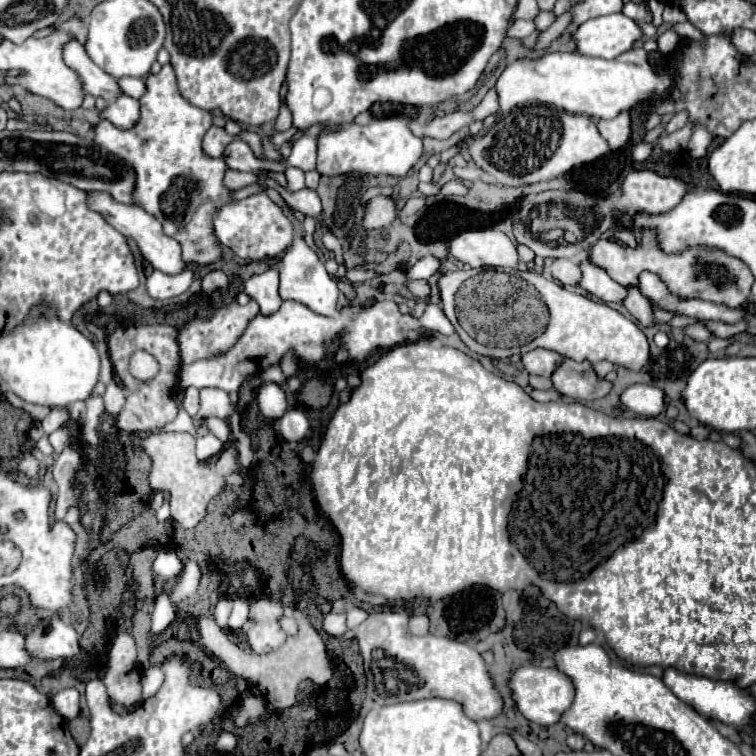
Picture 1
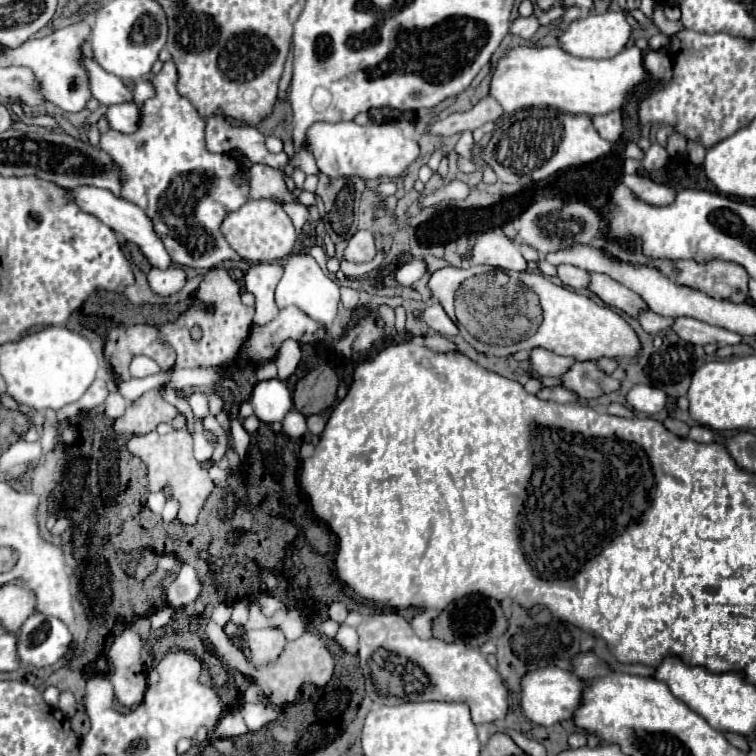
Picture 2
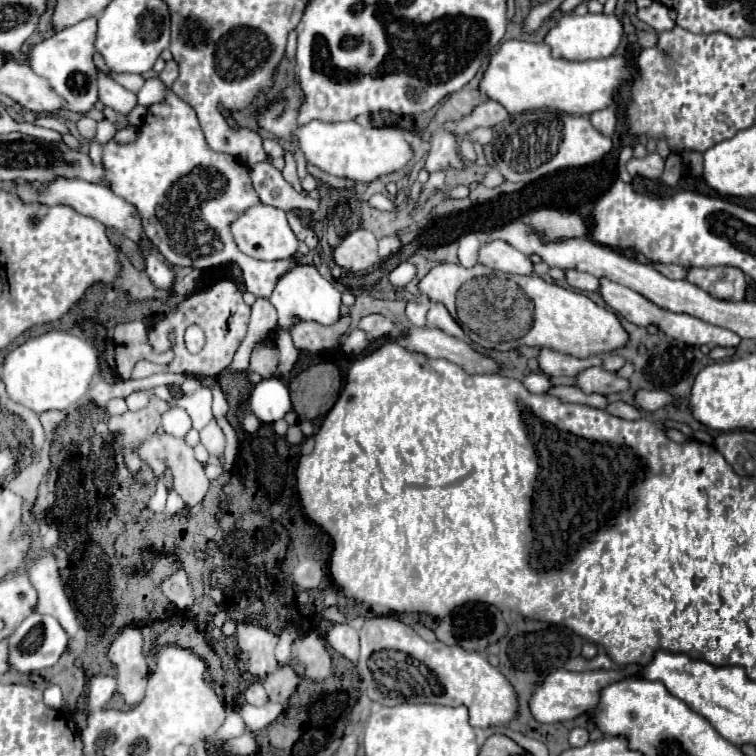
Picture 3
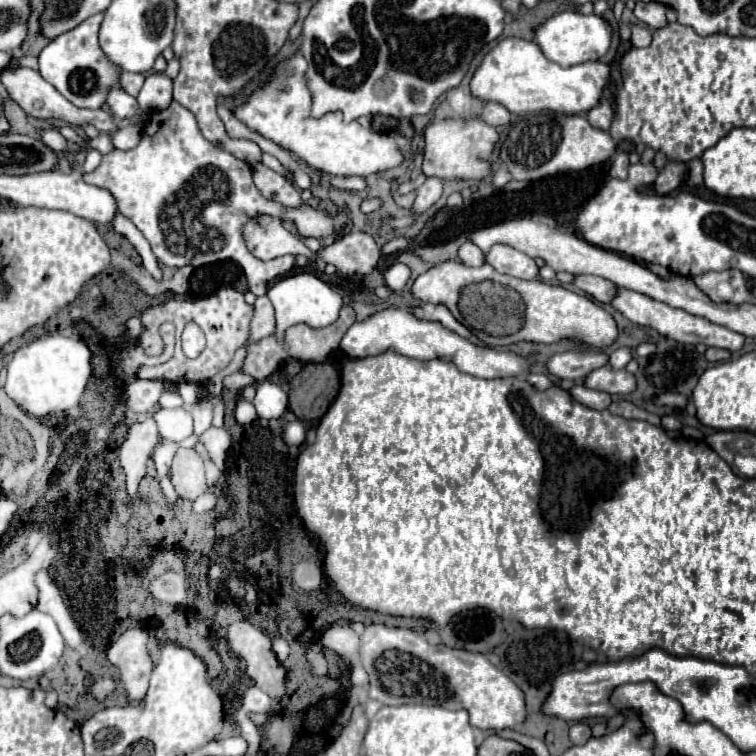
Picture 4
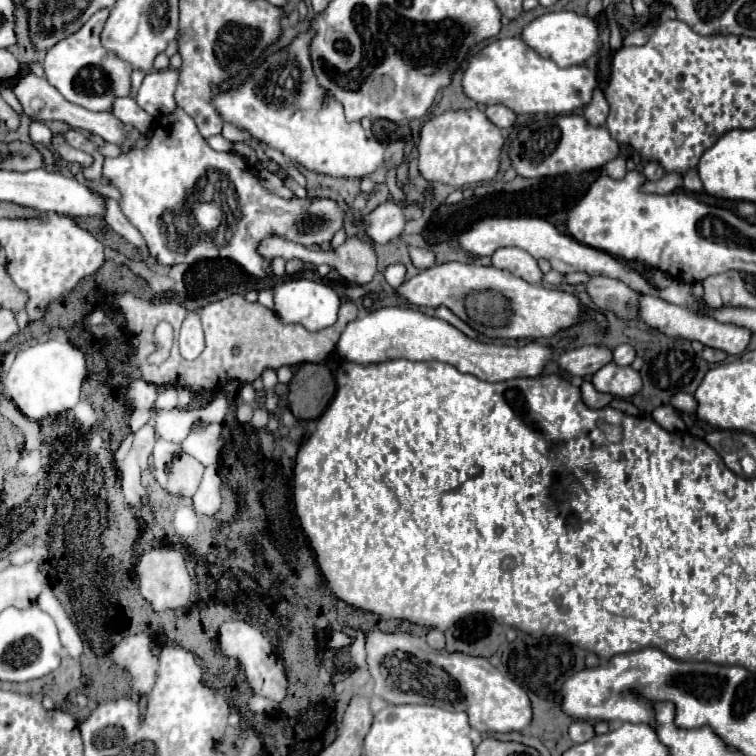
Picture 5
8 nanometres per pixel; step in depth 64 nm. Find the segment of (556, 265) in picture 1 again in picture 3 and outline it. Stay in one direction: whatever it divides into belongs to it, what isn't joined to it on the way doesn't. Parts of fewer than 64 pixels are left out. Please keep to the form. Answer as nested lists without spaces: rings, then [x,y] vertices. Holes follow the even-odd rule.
[[[564,270],[566,282],[580,292],[596,292],[598,290],[598,278],[586,272],[578,272],[578,270]]]

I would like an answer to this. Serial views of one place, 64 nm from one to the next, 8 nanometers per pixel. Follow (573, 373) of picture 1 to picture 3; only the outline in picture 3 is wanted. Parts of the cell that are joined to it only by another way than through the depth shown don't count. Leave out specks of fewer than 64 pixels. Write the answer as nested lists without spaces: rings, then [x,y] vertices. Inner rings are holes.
[[[590,366],[582,372],[576,374],[576,386],[586,392],[586,394],[602,394],[608,396],[612,392],[622,392],[628,388],[628,380],[604,370],[604,368],[596,368]]]

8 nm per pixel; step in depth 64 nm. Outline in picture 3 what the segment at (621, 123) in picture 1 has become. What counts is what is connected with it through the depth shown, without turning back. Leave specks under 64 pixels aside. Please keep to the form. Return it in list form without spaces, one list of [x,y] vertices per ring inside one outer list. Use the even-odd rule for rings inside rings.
[[[606,108],[606,110],[600,110],[600,112],[594,112],[592,116],[590,116],[590,120],[592,120],[592,126],[598,130],[598,132],[602,132],[604,136],[612,136],[614,132],[616,132],[616,110],[614,108]]]

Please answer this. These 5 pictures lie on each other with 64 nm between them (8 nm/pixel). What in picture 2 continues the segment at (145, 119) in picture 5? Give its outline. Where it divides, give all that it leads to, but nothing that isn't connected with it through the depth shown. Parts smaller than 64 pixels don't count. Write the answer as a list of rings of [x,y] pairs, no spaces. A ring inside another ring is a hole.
[[[82,58],[82,66],[84,70],[88,72],[88,78],[90,78],[90,90],[92,90],[92,96],[106,104],[106,106],[112,106],[112,104],[120,104],[120,102],[128,102],[132,100],[132,94],[130,90],[124,86],[124,82],[114,76],[114,74],[108,74],[106,70],[102,70],[94,60],[90,58]]]

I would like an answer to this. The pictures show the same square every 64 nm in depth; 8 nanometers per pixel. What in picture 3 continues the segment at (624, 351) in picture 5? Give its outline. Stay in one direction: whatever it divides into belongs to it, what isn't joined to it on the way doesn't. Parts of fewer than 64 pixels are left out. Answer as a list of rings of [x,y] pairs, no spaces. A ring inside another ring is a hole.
[[[608,354],[608,356],[602,358],[602,368],[608,370],[608,372],[616,372],[616,370],[620,370],[622,364],[624,364],[624,358],[620,358],[618,354]]]

